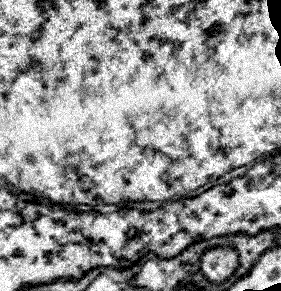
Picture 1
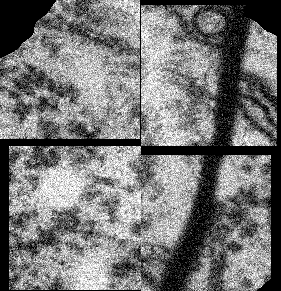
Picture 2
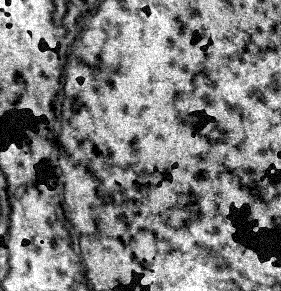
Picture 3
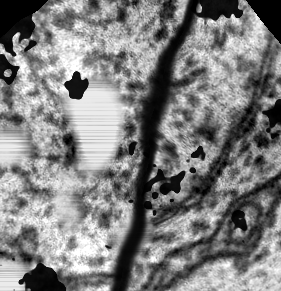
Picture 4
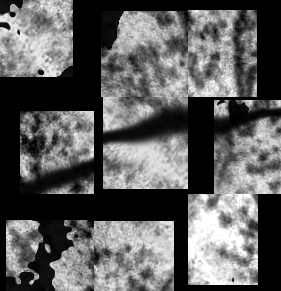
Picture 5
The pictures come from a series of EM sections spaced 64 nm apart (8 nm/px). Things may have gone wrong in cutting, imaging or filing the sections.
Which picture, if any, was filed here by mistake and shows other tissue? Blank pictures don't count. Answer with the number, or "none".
none

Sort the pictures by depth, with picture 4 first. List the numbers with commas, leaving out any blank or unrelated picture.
4, 2, 1, 3, 5

